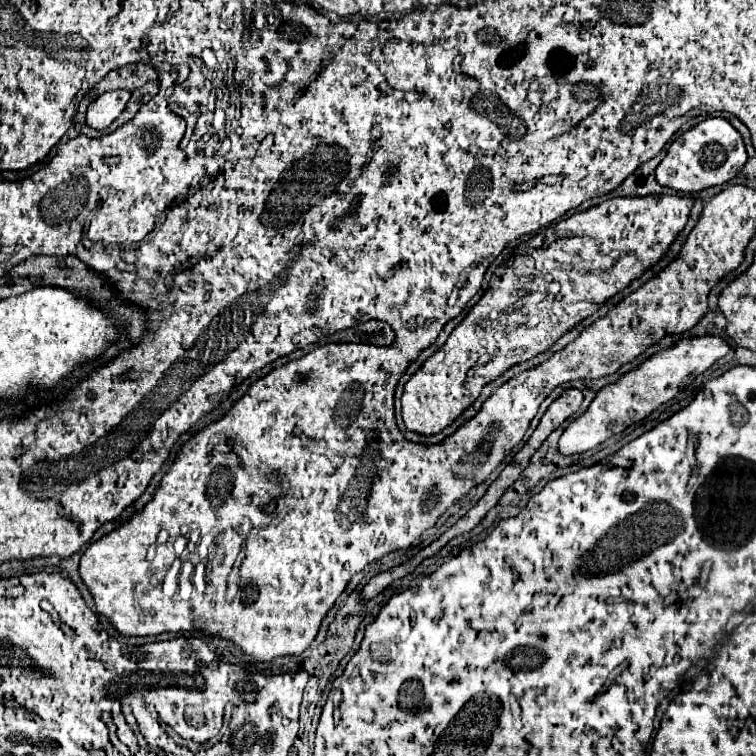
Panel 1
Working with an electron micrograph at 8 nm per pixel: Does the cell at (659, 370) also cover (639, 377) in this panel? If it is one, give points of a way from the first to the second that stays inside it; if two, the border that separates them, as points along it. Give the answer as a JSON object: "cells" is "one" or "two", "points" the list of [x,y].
{"cells":"one","points":[[648,371]]}

